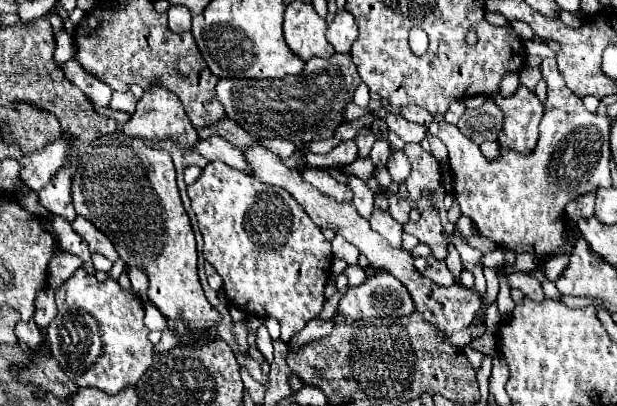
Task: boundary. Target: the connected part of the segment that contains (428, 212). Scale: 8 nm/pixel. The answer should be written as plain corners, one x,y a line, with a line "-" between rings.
428,205
424,211
422,211
422,217
414,223
414,221
408,221
404,223
404,233
410,233
414,235
420,243
426,243
432,251
432,255
438,259
438,261
446,261
446,255
448,255
448,243
446,239
442,237
442,223
440,223
440,215
438,215
438,207
434,205

